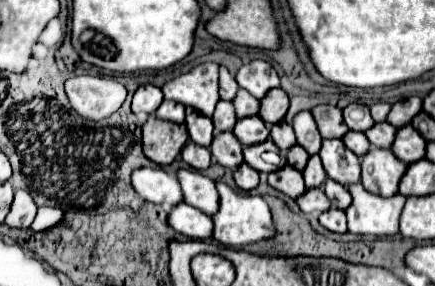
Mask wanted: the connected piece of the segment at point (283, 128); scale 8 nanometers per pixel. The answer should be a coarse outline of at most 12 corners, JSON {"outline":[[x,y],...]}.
{"outline":[[276,123],[270,131],[272,141],[286,155],[296,143],[288,123]]}

